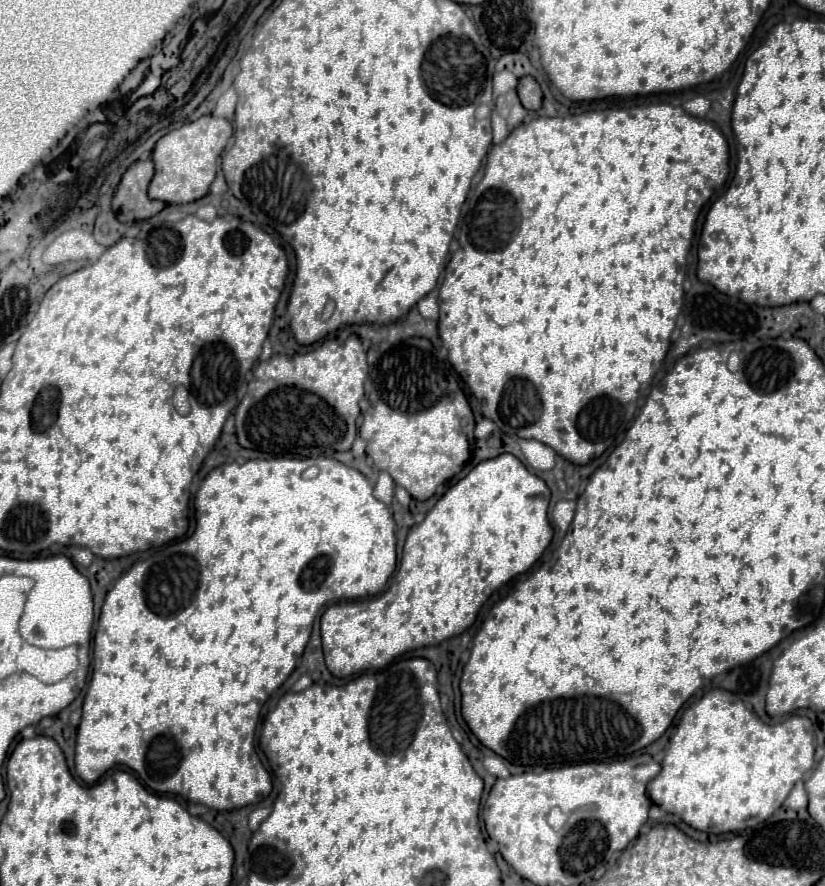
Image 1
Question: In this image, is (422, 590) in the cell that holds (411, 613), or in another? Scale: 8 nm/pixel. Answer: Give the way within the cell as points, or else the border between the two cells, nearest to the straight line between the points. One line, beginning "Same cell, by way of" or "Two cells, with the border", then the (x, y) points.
Same cell, by way of (422, 602)

